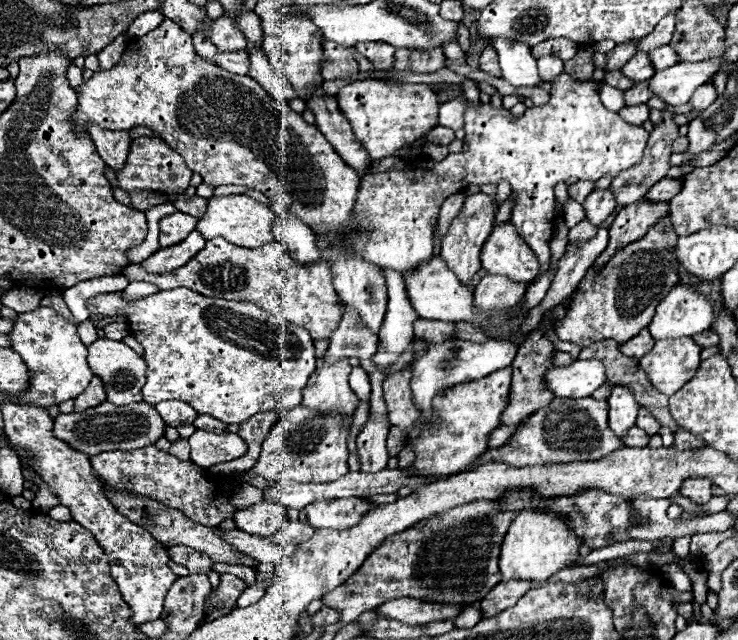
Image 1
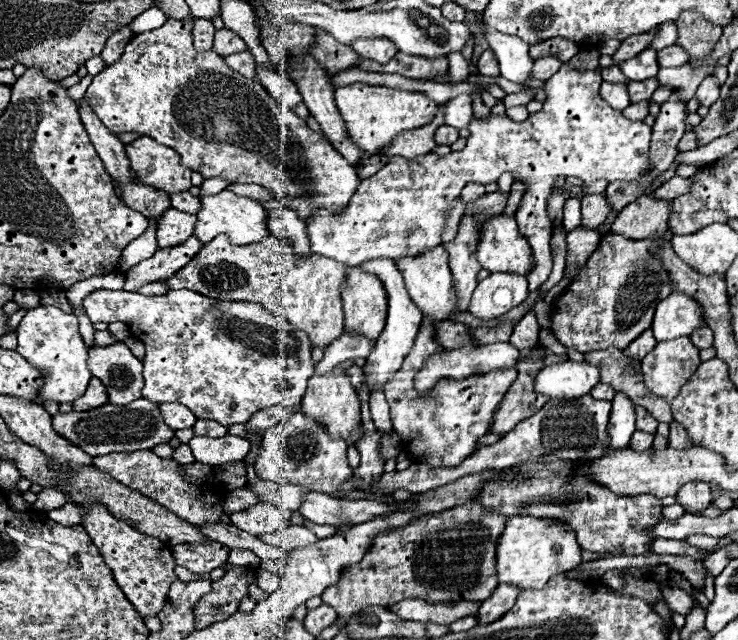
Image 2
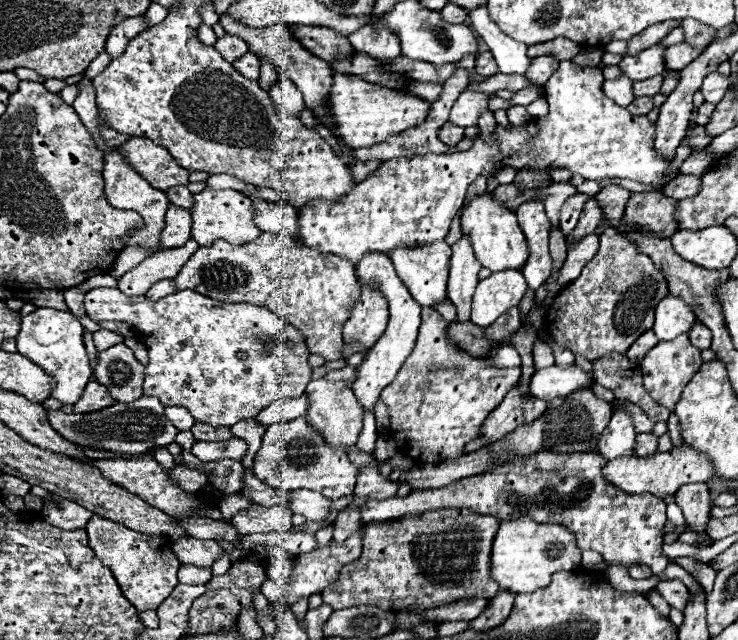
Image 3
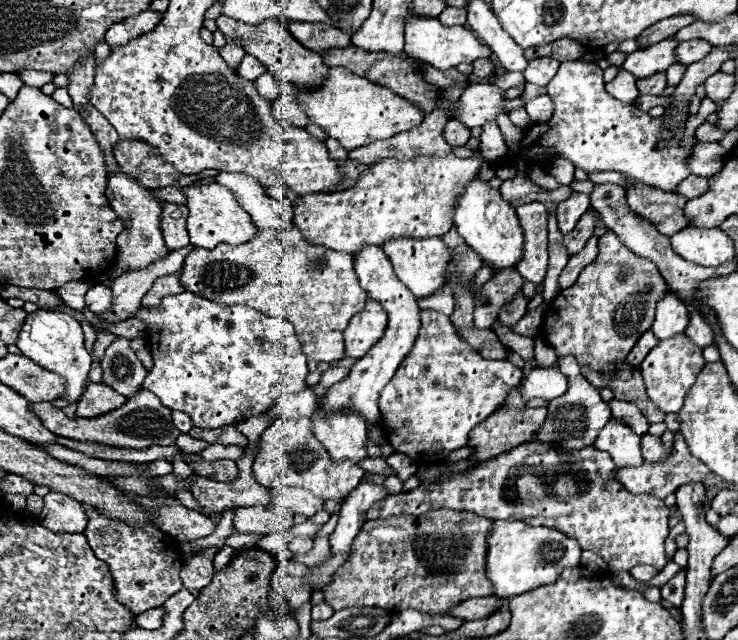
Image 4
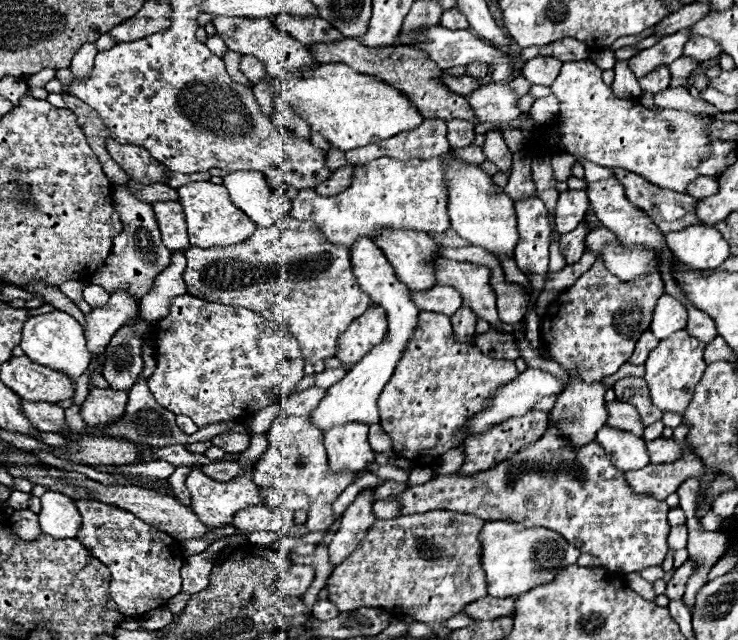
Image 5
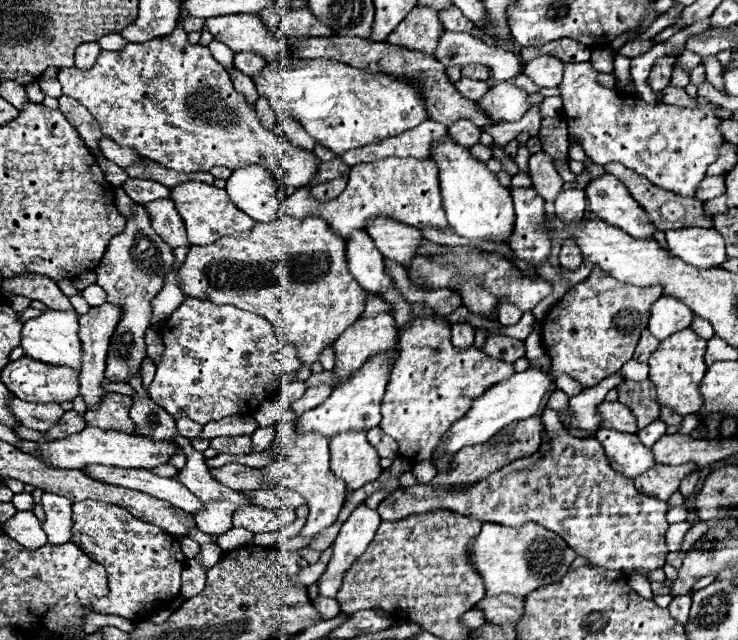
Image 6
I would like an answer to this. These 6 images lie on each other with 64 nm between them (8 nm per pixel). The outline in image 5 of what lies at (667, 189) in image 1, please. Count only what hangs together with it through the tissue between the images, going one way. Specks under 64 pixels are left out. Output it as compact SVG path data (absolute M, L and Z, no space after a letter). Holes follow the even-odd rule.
M698 176L698 178L688 186L688 194L694 196L696 200L716 194L716 178L712 178L712 176Z

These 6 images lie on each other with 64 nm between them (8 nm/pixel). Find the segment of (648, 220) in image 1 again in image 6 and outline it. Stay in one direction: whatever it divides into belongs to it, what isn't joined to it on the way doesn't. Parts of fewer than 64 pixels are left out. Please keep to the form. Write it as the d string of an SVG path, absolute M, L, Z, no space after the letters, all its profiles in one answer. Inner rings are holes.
M610 162L608 166L604 166L604 170L608 174L614 174L632 194L632 198L646 210L646 214L650 216L650 222L658 228L658 230L672 230L672 228L688 228L688 226L700 226L700 228L714 228L712 216L704 214L704 202L694 200L694 198L684 198L678 194L670 194L668 190L660 190L656 186L652 186L644 176L628 170L626 166L620 166L620 162Z

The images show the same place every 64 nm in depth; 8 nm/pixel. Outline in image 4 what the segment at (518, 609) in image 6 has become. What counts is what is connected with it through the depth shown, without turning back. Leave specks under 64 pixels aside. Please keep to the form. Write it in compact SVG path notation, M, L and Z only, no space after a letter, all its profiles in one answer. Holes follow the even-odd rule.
M496 596L470 598L470 600L462 602L460 606L452 608L448 614L458 616L468 622L468 620L476 620L476 618L488 618L488 614L492 614L492 610L500 610L500 606L504 606L504 600L496 598Z

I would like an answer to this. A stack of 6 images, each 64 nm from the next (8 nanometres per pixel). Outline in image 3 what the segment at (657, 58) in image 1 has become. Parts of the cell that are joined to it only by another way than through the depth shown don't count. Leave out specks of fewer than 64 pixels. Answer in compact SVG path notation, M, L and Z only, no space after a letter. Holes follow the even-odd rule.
M682 42L680 46L668 46L664 56L666 56L668 70L682 70L692 60L696 60L700 54L702 54L702 50L696 50L694 46L688 46L686 42Z

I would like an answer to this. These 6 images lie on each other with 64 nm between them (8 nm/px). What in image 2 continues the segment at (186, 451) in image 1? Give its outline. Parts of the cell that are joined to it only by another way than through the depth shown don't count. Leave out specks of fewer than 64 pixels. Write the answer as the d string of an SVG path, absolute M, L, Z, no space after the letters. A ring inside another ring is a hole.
M182 444L180 448L176 448L176 450L174 450L174 460L176 460L176 462L180 462L182 466L186 466L186 464L194 464L194 462L196 462L196 460L192 458L192 452L188 450L188 446L186 446L186 444Z

